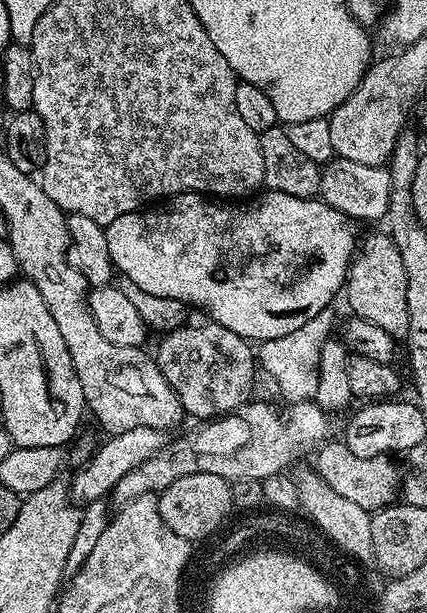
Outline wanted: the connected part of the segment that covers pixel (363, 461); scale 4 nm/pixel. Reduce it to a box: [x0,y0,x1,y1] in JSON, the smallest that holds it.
[311,440,402,511]

